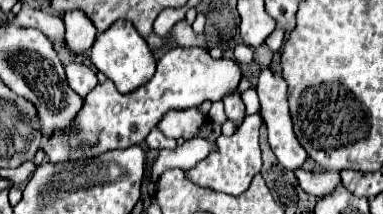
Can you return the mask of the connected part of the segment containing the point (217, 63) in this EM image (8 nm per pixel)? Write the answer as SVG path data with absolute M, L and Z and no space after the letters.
M172 48L158 60L154 78L130 94L120 94L112 80L98 84L86 98L84 106L74 118L70 132L54 132L42 146L48 162L58 164L66 160L86 160L108 150L130 148L146 140L150 130L162 120L168 110L186 110L200 106L204 100L222 100L232 92L242 78L242 70L234 60L214 60L204 48Z

